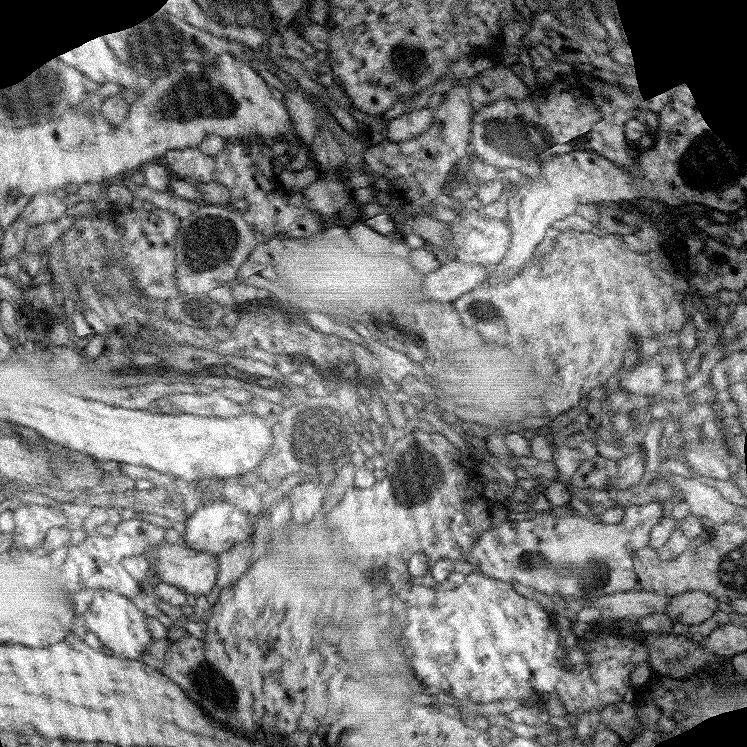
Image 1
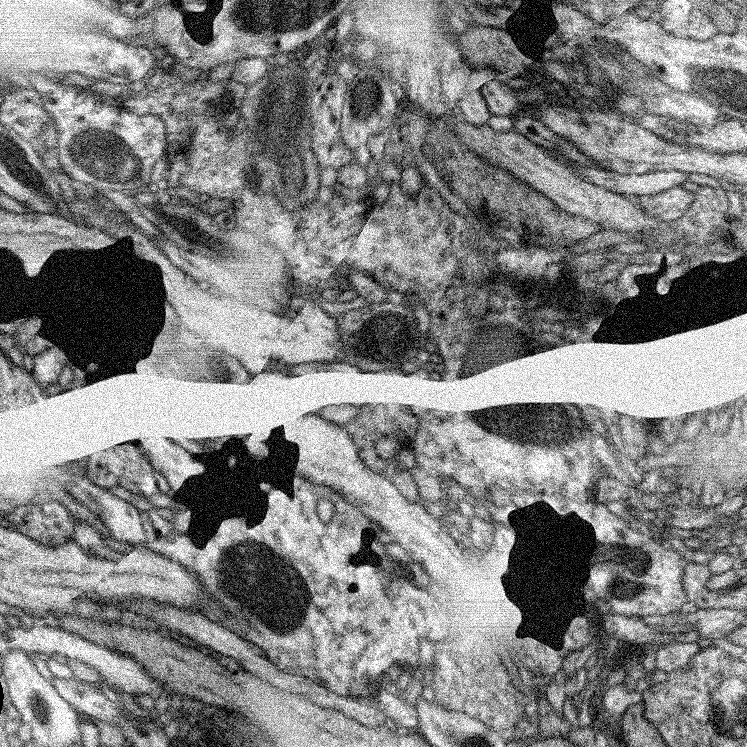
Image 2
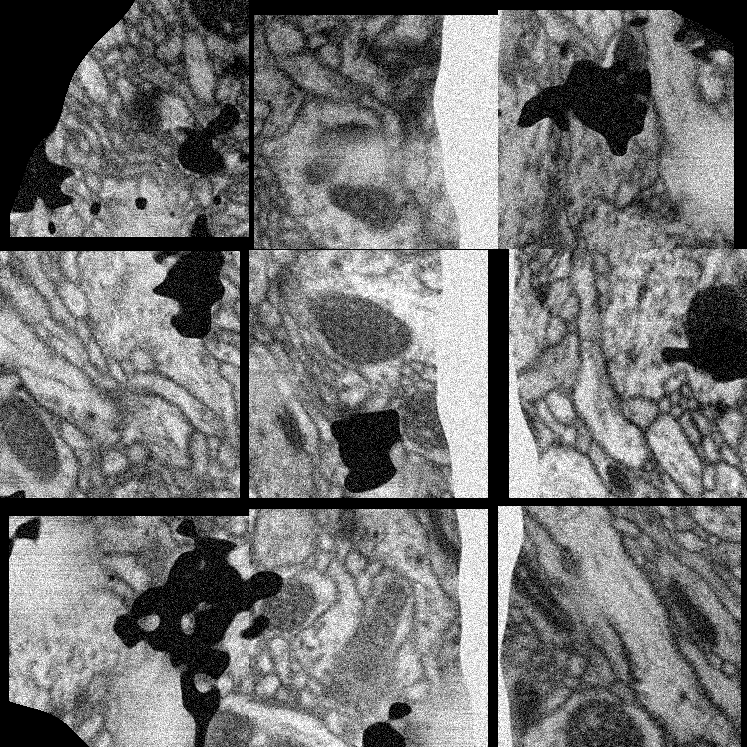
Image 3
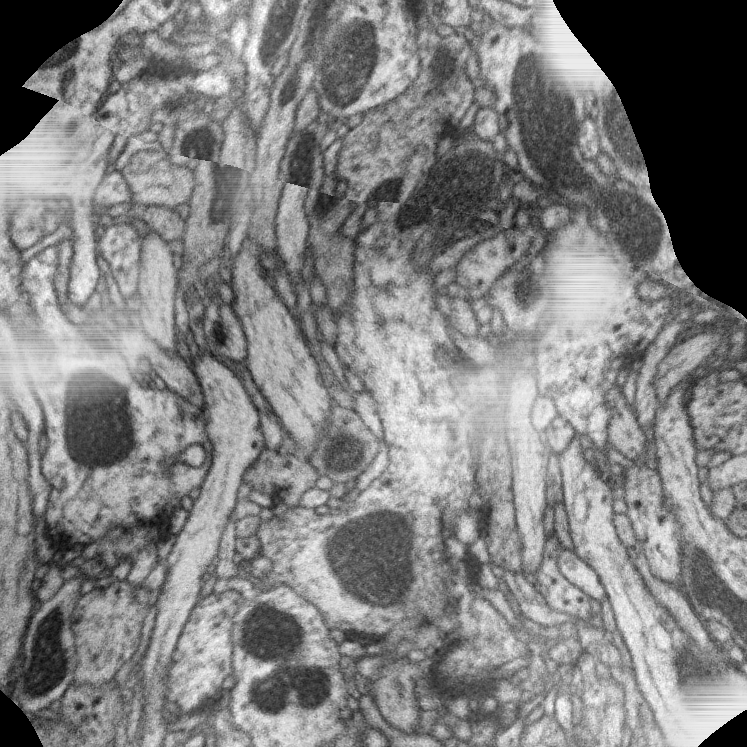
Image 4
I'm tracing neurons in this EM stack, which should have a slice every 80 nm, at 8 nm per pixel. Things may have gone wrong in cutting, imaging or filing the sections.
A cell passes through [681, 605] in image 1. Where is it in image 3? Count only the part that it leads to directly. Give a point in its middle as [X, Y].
[281, 39]

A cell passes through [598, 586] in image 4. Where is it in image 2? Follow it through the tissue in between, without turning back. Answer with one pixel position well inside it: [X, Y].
[648, 183]

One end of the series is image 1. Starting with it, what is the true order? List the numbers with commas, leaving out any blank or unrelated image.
1, 3, 2, 4

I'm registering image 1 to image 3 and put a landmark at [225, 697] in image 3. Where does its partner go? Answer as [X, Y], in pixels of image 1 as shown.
[205, 131]

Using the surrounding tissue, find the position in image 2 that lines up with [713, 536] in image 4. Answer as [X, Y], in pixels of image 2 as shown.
[720, 54]

